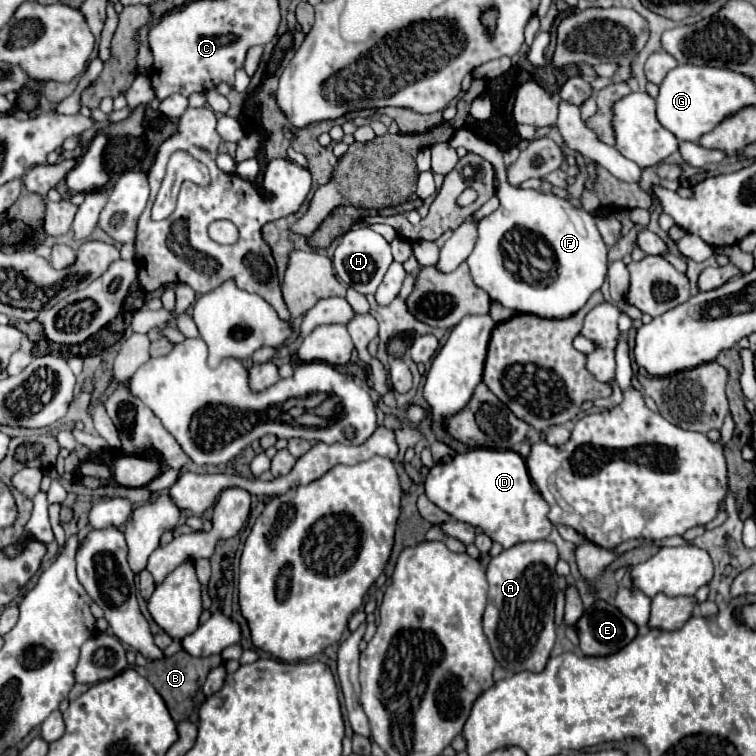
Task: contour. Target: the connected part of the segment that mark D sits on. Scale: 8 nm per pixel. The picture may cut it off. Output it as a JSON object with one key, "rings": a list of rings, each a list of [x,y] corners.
{"rings":[[[470,449],[444,465],[434,465],[424,481],[426,497],[452,519],[480,527],[492,541],[510,549],[518,543],[546,539],[552,531],[548,503],[534,489],[526,461],[516,451]]]}

